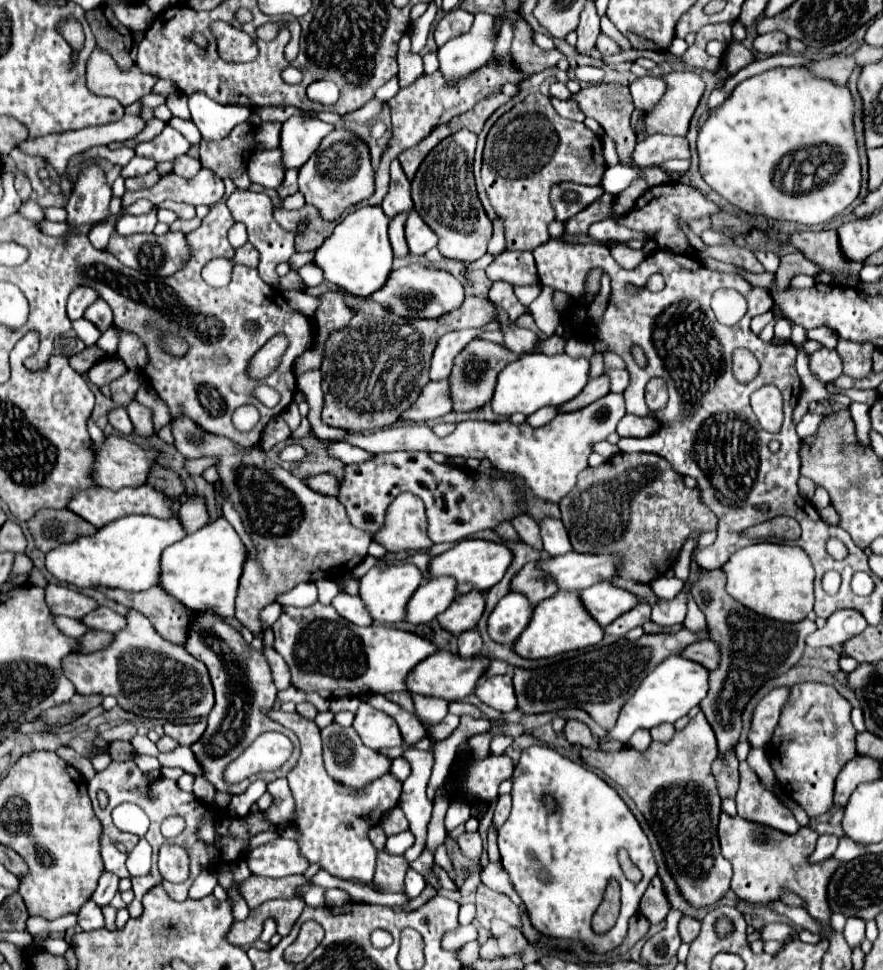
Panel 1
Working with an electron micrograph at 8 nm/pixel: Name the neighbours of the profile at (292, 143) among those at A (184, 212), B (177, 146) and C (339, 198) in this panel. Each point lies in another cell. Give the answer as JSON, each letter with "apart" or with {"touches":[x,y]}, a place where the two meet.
{"A":"apart","B":"apart","C":{"touches":[317,146]}}

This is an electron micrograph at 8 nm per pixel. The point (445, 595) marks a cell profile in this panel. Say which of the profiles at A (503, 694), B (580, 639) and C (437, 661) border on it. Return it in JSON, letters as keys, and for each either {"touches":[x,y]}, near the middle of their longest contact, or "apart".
{"A":"apart","B":"apart","C":"apart"}

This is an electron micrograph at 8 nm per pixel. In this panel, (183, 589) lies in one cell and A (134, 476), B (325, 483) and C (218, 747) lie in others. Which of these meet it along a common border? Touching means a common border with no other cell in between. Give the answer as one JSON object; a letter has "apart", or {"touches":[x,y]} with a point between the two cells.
{"A":"apart","B":"apart","C":{"touches":[211,611]}}

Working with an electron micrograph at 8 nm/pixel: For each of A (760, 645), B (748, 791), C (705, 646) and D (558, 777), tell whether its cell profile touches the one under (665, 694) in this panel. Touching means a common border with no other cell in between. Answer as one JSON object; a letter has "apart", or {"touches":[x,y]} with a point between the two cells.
{"A":{"touches":[707,688]},"B":"apart","C":{"touches":[694,661]},"D":"apart"}

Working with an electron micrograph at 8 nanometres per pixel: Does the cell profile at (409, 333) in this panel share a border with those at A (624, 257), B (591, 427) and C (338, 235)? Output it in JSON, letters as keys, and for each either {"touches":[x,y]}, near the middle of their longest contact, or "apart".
{"A":"apart","B":{"touches":[323,406]},"C":{"touches":[355,296]}}

